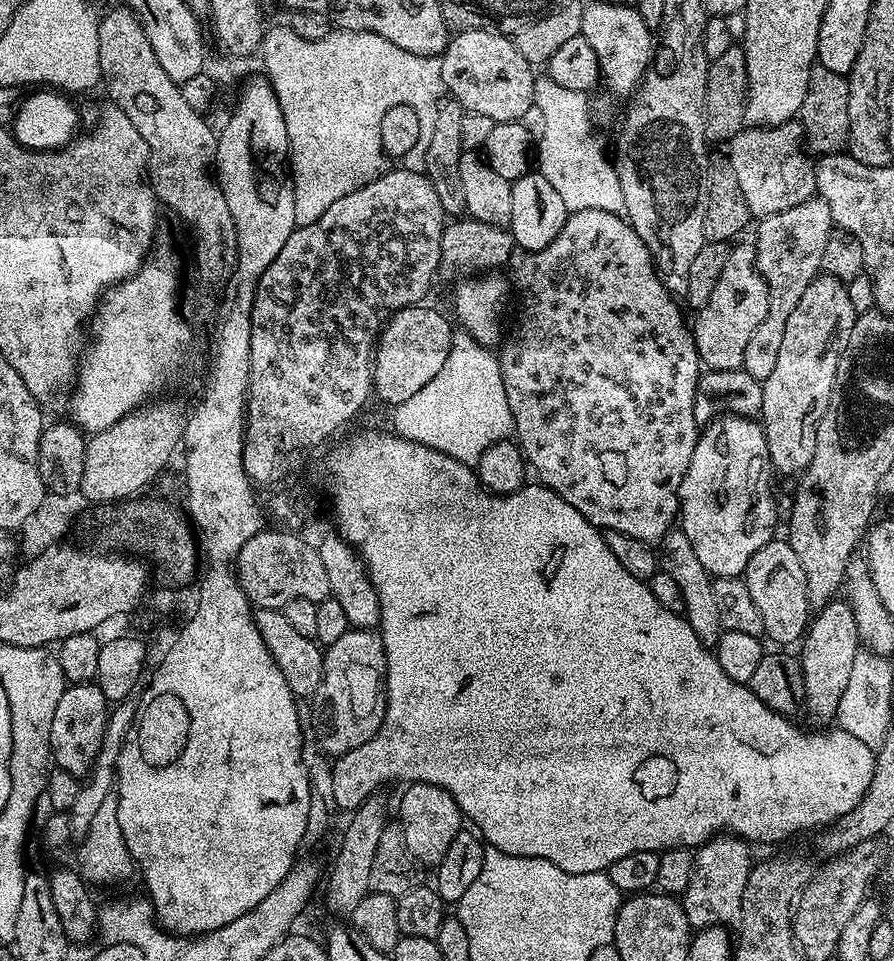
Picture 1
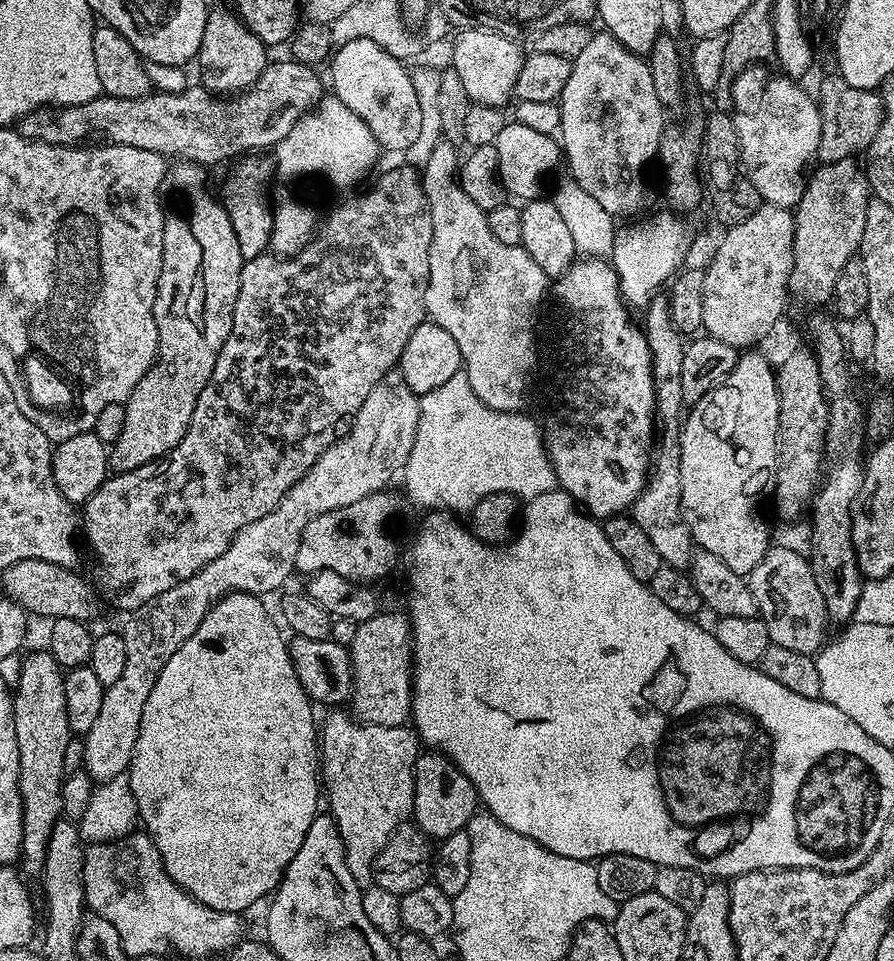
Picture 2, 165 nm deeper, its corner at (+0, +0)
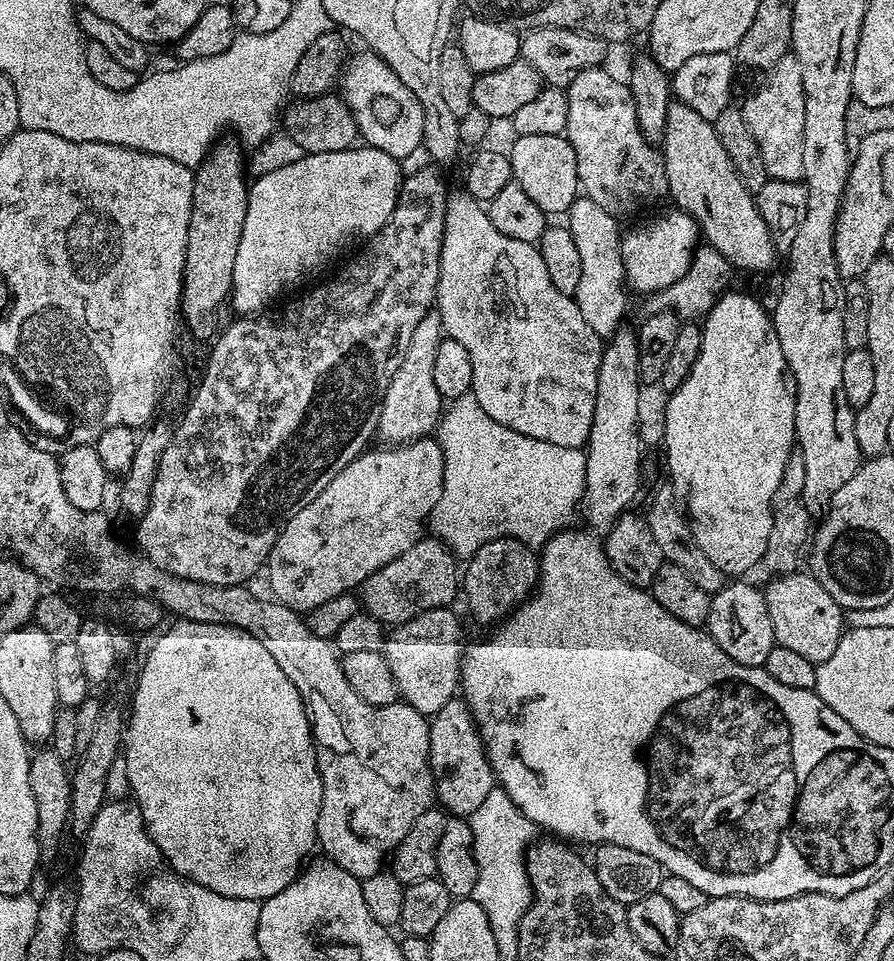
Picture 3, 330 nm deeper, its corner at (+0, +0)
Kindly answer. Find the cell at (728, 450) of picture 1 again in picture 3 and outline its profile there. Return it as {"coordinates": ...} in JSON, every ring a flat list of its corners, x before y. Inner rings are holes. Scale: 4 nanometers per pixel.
{"coordinates":[[728,292,717,299,716,304,708,311,702,320,702,346,686,382,678,386,678,390,667,397,668,405,664,408,664,452,668,455,668,476,672,479,672,488,676,492,684,492,683,511,692,526,694,538,698,538,698,546,718,570,724,572,725,577,740,578,743,572,751,570,755,564,759,565,766,554,766,546,770,538,772,525,772,495,778,490,778,482,782,482,782,474,786,470,786,462,794,454,796,443,796,427,794,426,794,410,796,409,796,394,790,383,788,363,782,354,782,346,778,342,778,334,772,325,769,309,763,308,752,296,744,292]]}

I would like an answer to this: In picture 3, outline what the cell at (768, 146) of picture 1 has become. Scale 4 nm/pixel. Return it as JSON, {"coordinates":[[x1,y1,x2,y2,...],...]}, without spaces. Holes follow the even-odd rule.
{"coordinates":[[791,54,783,56,773,68,767,69,764,85,742,104,746,126,758,142,762,166,774,180,800,180,802,170,802,134,806,126,806,98,802,94,802,66]]}

